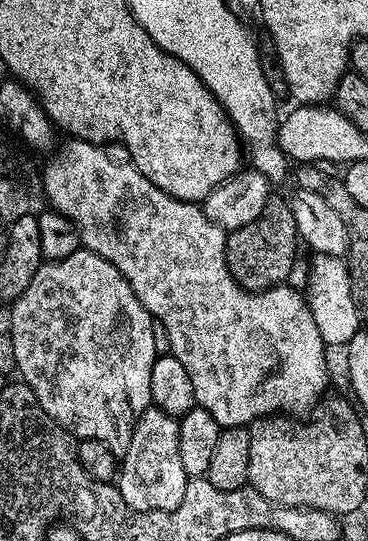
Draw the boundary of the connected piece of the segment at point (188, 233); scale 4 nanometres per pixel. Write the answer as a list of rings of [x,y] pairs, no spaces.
[[[71,139],[59,152],[57,151],[50,156],[52,159],[47,164],[42,164],[41,167],[43,192],[47,194],[50,210],[59,211],[65,217],[72,219],[79,230],[80,244],[86,250],[97,253],[97,257],[105,257],[105,261],[112,263],[125,277],[125,281],[129,281],[133,293],[137,293],[141,305],[145,305],[145,309],[151,314],[152,320],[165,325],[165,329],[168,330],[169,345],[171,346],[170,354],[175,355],[177,361],[181,361],[181,365],[185,365],[185,373],[189,373],[189,381],[193,381],[196,404],[207,410],[218,421],[220,428],[247,427],[254,423],[256,419],[264,419],[267,415],[290,413],[295,417],[303,417],[314,412],[324,396],[328,394],[326,355],[328,352],[325,350],[321,333],[317,333],[317,321],[313,321],[311,310],[307,307],[304,296],[302,294],[299,296],[291,288],[291,285],[271,287],[268,291],[258,293],[240,287],[227,268],[228,232],[218,227],[216,223],[211,223],[200,204],[186,203],[180,199],[169,197],[169,193],[157,189],[157,185],[153,185],[153,181],[149,181],[149,177],[141,174],[134,163],[130,161],[122,163],[121,160],[114,159],[107,152],[110,150],[106,146],[98,143],[87,143],[83,139]]]

